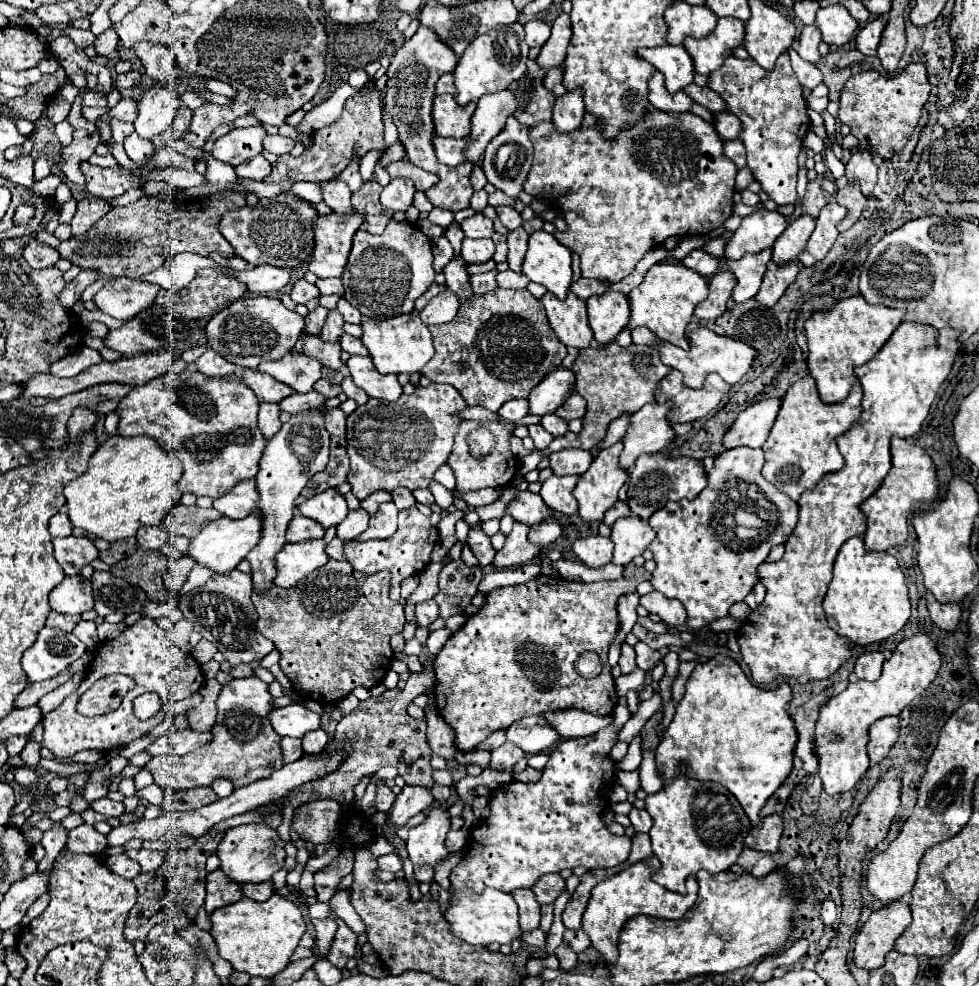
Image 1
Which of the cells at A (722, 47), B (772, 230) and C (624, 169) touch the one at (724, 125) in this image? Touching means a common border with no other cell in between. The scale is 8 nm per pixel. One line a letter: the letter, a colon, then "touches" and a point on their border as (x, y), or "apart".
A: apart
B: apart
C: touches (715, 131)

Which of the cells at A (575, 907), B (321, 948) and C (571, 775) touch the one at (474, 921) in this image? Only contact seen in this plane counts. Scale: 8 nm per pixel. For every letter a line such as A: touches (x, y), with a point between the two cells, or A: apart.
A: apart
B: apart
C: touches (481, 891)

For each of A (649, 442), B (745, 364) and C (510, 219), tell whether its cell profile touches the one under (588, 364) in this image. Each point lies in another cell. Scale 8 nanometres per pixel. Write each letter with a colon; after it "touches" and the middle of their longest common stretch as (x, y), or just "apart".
A: touches (641, 407)
B: touches (656, 351)
C: apart

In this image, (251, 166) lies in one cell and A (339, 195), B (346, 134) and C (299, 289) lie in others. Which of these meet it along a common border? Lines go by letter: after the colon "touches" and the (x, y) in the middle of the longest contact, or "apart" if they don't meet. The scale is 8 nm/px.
A: apart
B: touches (269, 173)
C: apart

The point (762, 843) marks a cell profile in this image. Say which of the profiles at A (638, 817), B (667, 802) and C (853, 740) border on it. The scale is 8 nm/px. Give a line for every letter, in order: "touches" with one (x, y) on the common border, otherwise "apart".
A: apart
B: touches (746, 837)
C: apart

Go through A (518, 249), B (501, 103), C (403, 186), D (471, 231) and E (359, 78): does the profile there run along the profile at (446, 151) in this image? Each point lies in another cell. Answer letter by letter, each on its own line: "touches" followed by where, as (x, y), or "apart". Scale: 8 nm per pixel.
A: apart
B: touches (463, 149)
C: apart
D: apart
E: apart

